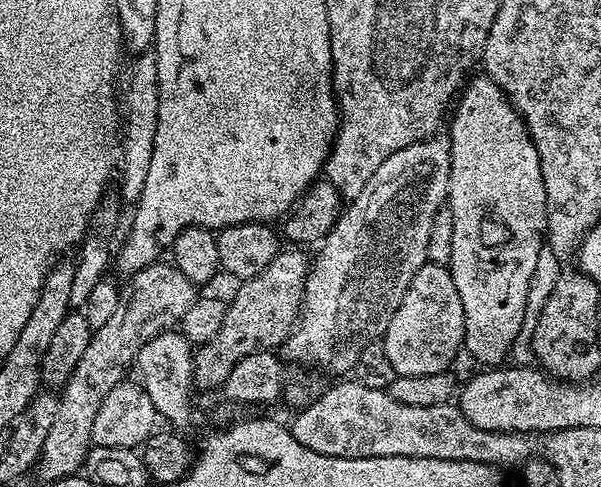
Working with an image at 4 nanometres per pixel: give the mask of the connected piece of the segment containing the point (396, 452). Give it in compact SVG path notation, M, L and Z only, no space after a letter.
M340 379L324 394L299 410L290 428L294 439L318 455L342 459L367 457L417 457L477 461L497 467L516 465L529 460L529 438L522 433L495 433L474 427L466 415L452 403L434 407L410 407L398 403L386 389L366 387L355 379Z

